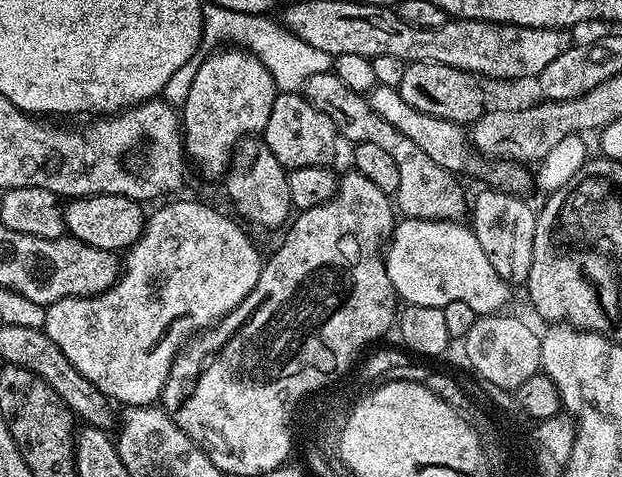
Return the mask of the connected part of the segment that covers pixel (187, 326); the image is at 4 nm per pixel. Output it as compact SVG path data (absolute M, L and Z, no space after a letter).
M170 203L160 208L149 216L146 230L125 252L118 280L99 295L49 304L45 308L46 320L40 323L41 330L60 345L60 353L92 385L99 387L107 400L126 403L127 408L157 404L179 358L178 350L191 342L190 335L197 336L221 324L222 318L236 310L253 293L254 286L259 286L264 259L246 236L243 224L234 219L206 203Z

